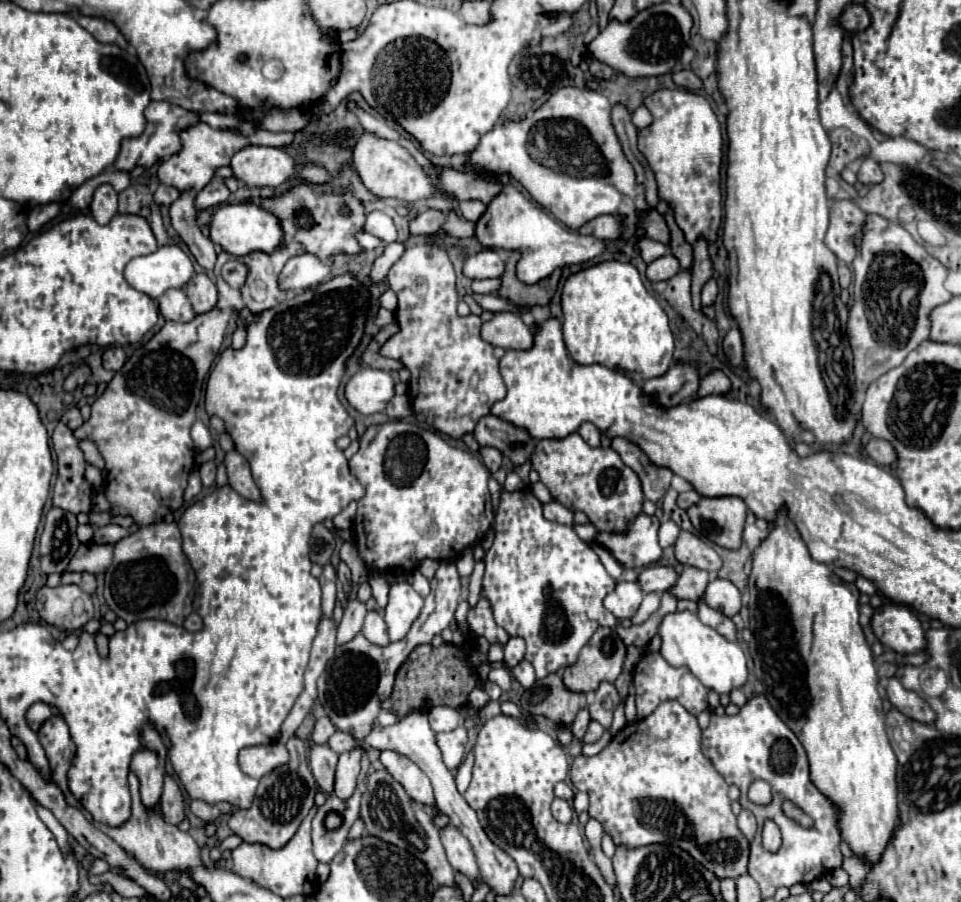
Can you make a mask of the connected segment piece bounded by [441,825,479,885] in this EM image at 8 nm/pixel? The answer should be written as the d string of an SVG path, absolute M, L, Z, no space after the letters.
M447 825L441 831L441 843L447 851L447 859L449 859L451 867L455 871L465 873L477 885L479 869L477 869L475 855L473 855L473 849L471 849L471 843L467 841L467 837L457 827Z

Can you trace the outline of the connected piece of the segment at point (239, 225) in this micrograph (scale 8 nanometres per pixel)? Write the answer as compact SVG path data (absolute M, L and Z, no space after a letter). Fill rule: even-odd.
M237 203L237 205L221 205L213 211L211 221L209 221L209 237L213 243L221 245L223 251L241 257L247 255L251 251L265 251L271 253L279 247L281 241L281 225L279 219L265 213L261 207L253 205L253 203Z

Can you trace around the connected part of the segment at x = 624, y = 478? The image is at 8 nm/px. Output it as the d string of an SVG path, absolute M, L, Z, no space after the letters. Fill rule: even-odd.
M571 433L565 439L539 441L531 465L549 487L553 499L571 511L587 513L597 531L623 531L641 511L643 491L635 471L631 471L613 449L591 449L579 433Z

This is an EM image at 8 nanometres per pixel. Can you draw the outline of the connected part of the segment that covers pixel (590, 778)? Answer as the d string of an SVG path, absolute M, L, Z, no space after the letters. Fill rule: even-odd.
M665 701L661 703L649 717L641 719L641 721L635 721L635 723L629 723L623 727L623 731L619 731L611 743L599 753L599 755L593 755L593 757L575 757L573 765L571 765L571 783L575 785L577 791L585 791L589 795L589 815L593 819L597 819L601 825L603 825L603 833L611 835L613 843L615 845L625 845L625 847L645 847L645 845L651 845L651 843L669 843L669 845L677 845L681 847L683 851L687 851L695 861L699 861L703 867L707 867L709 871L713 871L719 879L723 877L739 877L739 875L745 875L747 873L747 859L749 859L749 843L747 839L743 837L743 833L739 831L737 827L737 817L731 813L731 801L727 797L727 791L729 791L729 785L725 783L725 779L715 771L713 763L703 755L701 751L701 727L697 725L697 717L687 713L683 705L679 705L677 701Z

